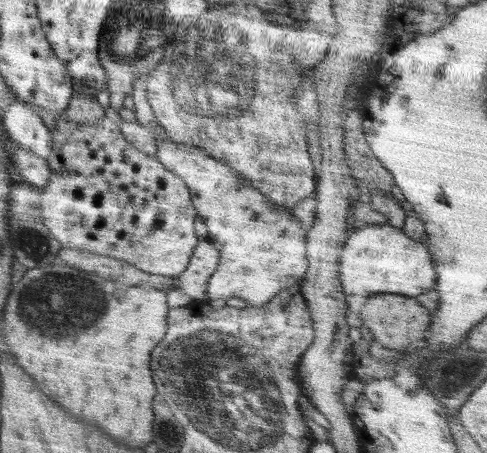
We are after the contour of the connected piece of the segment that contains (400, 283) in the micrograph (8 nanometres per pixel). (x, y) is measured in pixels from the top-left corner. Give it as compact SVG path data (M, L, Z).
M386 223L366 224L350 232L346 247L340 254L340 284L344 294L366 296L378 293L392 293L414 297L418 304L430 312L431 322L440 306L440 293L434 289L436 284L436 265L426 244L415 242L401 228Z

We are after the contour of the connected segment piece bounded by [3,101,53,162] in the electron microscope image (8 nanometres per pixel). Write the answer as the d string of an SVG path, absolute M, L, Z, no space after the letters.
M12 101L4 108L3 128L8 130L10 138L40 159L47 159L52 152L50 131L43 124L38 113L23 103Z

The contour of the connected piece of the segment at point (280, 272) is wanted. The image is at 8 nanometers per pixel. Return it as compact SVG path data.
M168 133L153 134L157 144L157 160L172 174L182 179L191 194L191 201L197 210L197 216L206 221L209 233L207 239L218 248L220 260L217 269L210 277L204 302L228 299L236 296L242 298L247 306L268 304L274 296L299 284L308 270L306 237L307 231L302 228L300 220L292 215L291 209L284 209L270 201L270 197L252 186L252 181L244 178L238 171L210 157L203 148L186 141L177 143L168 137Z

